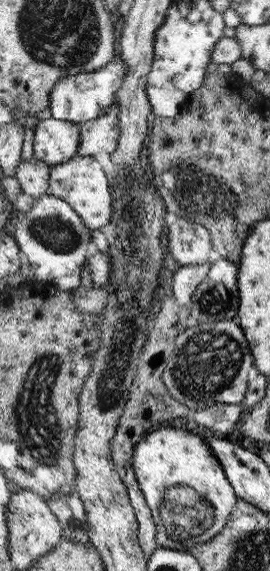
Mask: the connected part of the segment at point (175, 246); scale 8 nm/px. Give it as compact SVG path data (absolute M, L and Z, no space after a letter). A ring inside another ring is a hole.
M180 218L169 229L169 250L182 266L207 262L212 248L212 233L207 227Z

